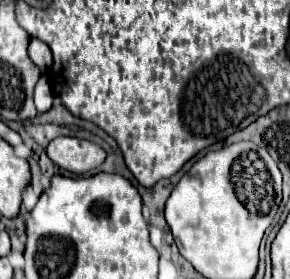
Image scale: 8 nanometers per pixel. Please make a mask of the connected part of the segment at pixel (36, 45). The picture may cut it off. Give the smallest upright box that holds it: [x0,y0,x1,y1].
[28,40,52,74]

